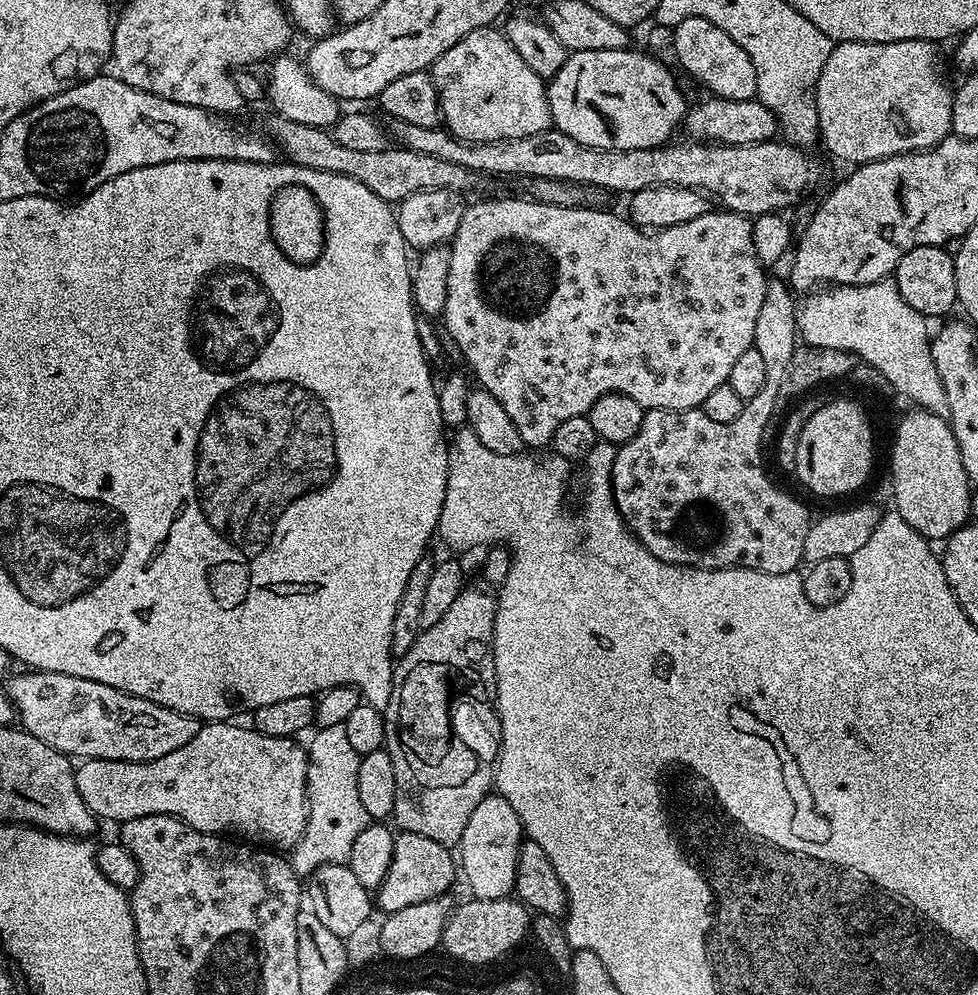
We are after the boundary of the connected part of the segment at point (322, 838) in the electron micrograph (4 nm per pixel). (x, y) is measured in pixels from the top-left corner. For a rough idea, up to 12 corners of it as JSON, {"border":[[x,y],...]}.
{"border":[[343,724],[307,741],[296,875],[343,864],[370,818]]}

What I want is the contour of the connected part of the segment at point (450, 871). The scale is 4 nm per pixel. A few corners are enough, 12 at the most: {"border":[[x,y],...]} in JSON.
{"border":[[400,832],[374,896],[379,911],[447,895],[447,845]]}

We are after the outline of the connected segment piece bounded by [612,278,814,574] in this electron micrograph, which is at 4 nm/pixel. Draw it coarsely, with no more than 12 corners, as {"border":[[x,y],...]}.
{"border":[[769,279],[734,422],[647,409],[612,496],[654,558],[797,571],[813,517],[764,469],[798,347]]}

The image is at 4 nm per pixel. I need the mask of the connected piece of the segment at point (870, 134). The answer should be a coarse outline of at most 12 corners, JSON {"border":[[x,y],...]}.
{"border":[[931,40],[833,43],[819,143],[849,165],[952,131]]}

